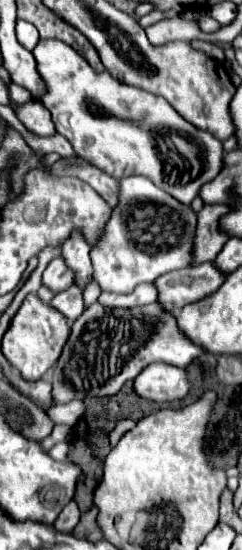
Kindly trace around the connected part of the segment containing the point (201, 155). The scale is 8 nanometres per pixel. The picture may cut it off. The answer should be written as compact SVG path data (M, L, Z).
M38 40L34 48L34 58L38 62L40 76L48 82L48 94L44 94L42 104L50 110L52 122L56 124L56 132L62 134L78 152L80 158L94 164L102 172L110 174L112 178L120 180L124 176L146 176L164 192L180 198L180 202L190 204L198 194L200 188L216 178L224 164L224 148L218 138L210 132L198 130L190 122L186 122L162 96L150 94L146 90L116 82L108 72L96 74L74 48L60 40Z

